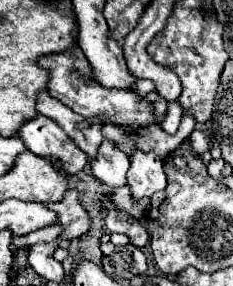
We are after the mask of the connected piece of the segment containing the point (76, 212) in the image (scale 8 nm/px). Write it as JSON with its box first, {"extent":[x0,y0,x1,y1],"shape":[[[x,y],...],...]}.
{"extent":[48,190,90,238],"shape":[[[68,190],[64,194],[62,202],[56,204],[48,204],[54,212],[58,212],[58,224],[62,226],[62,236],[64,238],[78,238],[82,234],[88,232],[90,228],[90,214],[88,210],[82,206],[80,198],[78,198],[78,190]]]}

